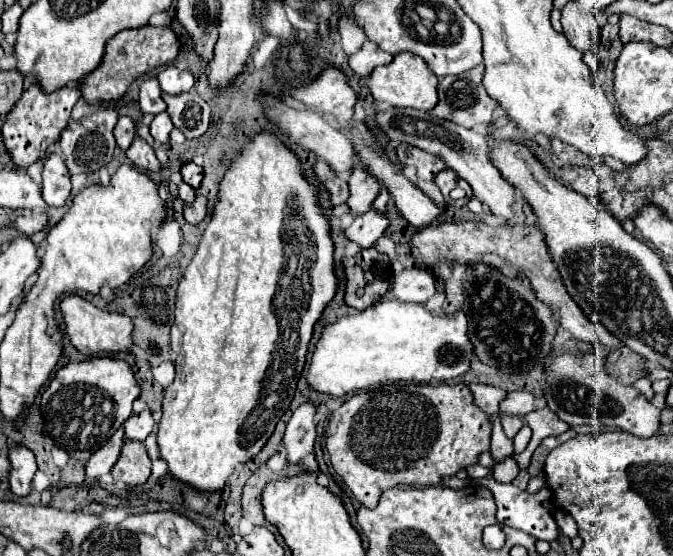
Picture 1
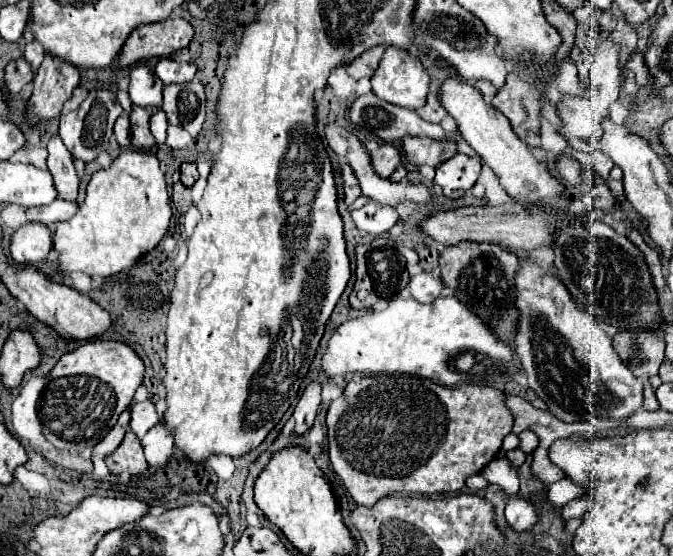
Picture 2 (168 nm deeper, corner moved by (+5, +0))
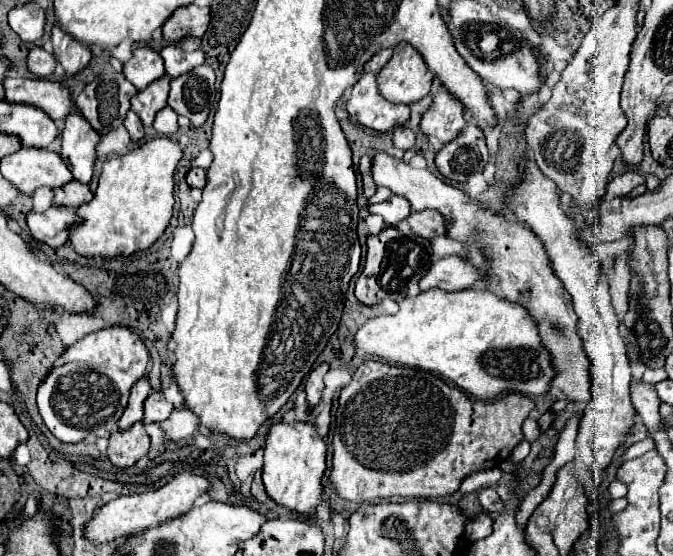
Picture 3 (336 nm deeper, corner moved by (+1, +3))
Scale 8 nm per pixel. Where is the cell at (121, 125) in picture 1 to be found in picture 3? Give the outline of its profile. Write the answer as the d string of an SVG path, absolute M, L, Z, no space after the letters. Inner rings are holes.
M129 110L123 124L125 124L125 128L127 128L127 132L129 132L129 136L131 136L133 142L137 142L137 140L143 138L143 124L141 124L141 120L137 118L137 114L133 114L133 112Z

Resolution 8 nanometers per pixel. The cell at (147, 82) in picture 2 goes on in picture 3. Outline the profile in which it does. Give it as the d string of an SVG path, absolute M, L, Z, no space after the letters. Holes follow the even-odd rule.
M145 46L145 48L133 50L131 60L123 66L123 74L141 92L151 82L163 78L165 76L165 68L163 68L161 56L155 50Z

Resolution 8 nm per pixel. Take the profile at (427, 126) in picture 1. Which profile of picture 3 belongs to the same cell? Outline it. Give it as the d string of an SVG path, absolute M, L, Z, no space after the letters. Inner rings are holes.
M363 74L353 86L347 112L353 120L377 132L389 132L409 122L409 106L387 102L379 94L373 74Z

